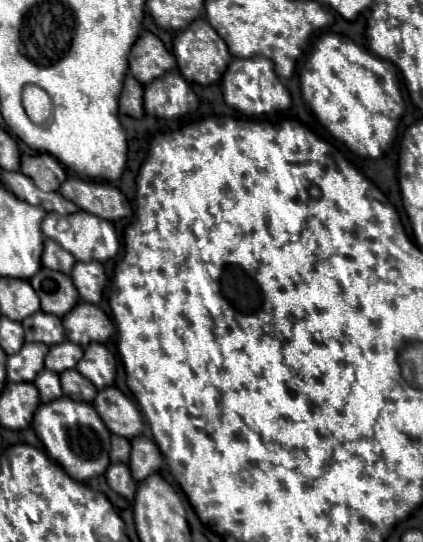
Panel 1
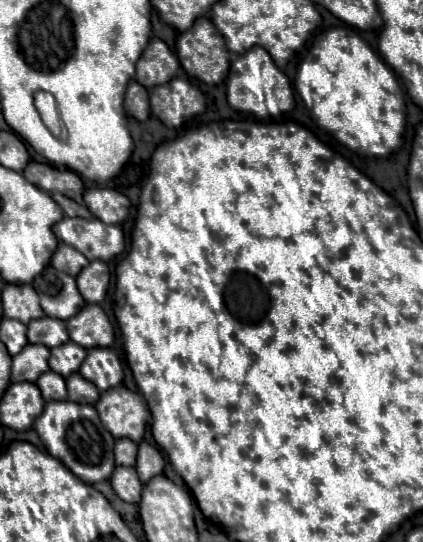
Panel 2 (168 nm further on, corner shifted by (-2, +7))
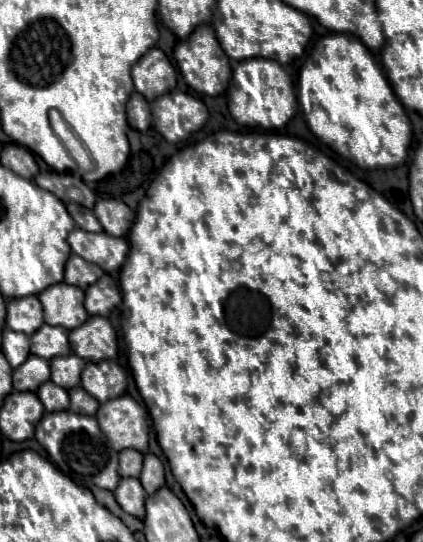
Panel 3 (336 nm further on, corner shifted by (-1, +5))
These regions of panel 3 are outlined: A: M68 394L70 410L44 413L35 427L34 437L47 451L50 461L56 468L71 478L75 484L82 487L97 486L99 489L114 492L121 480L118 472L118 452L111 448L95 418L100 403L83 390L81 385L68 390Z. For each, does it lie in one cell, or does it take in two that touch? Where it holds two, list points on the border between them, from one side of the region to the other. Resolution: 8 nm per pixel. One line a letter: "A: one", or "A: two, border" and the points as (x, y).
A: two, border (70, 409), (76, 413), (94, 416)

